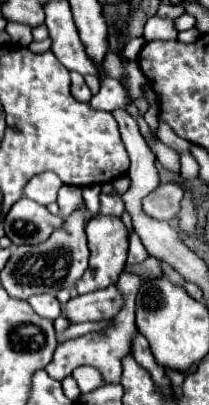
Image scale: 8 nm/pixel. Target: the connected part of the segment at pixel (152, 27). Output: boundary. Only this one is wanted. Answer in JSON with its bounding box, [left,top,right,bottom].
[144,17,178,41]

